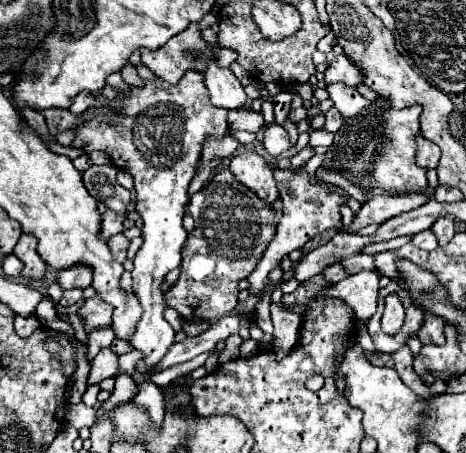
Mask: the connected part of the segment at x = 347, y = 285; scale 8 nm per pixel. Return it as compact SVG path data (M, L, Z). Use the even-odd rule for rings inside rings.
M361 270L337 284L323 288L319 294L347 302L355 310L357 318L367 322L367 318L375 314L375 306L371 306L371 302L373 304L377 302L379 282L381 282L381 274L377 270Z

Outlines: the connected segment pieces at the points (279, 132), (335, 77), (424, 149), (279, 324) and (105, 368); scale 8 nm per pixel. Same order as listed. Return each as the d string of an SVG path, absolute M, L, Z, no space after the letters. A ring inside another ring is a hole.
M271 124L271 126L267 126L267 130L265 130L265 138L263 138L263 144L265 144L267 152L269 152L271 156L275 156L275 158L277 158L279 154L283 154L285 150L293 148L287 130L285 130L283 126L279 126L279 124Z
M339 54L325 70L325 84L333 82L343 82L351 88L357 88L359 84L363 84L363 72L359 70L359 66L355 66L355 62L351 62L351 58L347 58L347 54Z
M417 134L415 138L417 138L417 164L421 168L437 168L437 162L441 156L439 146L433 144L431 140L423 138L421 134Z
M271 304L271 320L275 326L273 332L273 354L277 358L287 356L299 340L301 316L295 312L287 312L277 304Z
M103 348L95 360L91 362L91 372L89 372L89 384L97 384L105 378L111 378L115 372L119 372L119 354L115 354L111 348Z

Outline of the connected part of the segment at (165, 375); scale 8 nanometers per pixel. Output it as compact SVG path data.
M203 353L185 363L177 364L161 372L157 372L151 376L151 381L158 386L166 386L178 377L186 374L191 374L192 371L200 366L203 366L211 353Z

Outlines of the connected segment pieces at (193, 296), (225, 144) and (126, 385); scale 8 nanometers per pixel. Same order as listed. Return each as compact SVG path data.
M221 168L189 200L187 210L195 218L195 228L189 232L181 252L181 274L165 292L165 300L189 322L195 318L221 318L237 306L237 282L253 272L273 240L275 210L261 198L255 198L247 186L235 182L229 168Z
M231 130L223 138L207 138L207 142L203 144L203 154L199 158L197 170L203 170L217 158L231 158L237 148L239 148L239 140L231 134Z
M129 374L115 376L115 390L113 390L111 398L107 402L103 402L103 406L97 410L97 418L103 414L103 410L105 410L105 414L109 414L109 410L113 410L117 404L131 400L135 396L135 392L137 392L137 388Z

